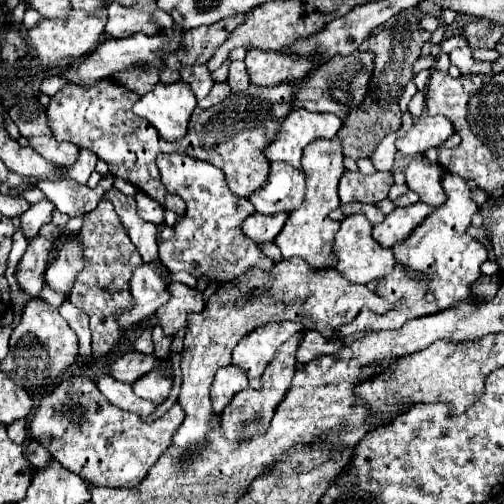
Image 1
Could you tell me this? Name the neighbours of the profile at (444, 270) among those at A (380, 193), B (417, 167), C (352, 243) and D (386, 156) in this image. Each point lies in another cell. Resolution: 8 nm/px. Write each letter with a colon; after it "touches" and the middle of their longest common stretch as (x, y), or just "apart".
A: apart
B: touches (443, 191)
C: touches (394, 267)
D: apart

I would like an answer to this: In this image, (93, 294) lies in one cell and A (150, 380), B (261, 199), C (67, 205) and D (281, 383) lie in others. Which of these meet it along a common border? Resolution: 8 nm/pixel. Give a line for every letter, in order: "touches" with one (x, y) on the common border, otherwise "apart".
A: apart
B: apart
C: touches (92, 209)
D: apart

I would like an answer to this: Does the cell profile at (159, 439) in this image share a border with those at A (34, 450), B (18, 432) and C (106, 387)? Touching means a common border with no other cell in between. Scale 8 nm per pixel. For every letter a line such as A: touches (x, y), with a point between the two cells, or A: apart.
A: touches (47, 449)
B: touches (26, 429)
C: touches (112, 403)

